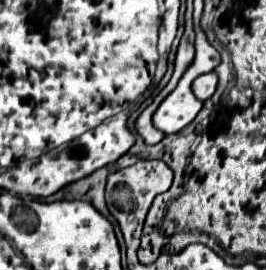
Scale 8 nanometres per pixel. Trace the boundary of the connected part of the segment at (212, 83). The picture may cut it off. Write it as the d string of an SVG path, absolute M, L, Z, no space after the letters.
M209 72L209 74L203 74L199 78L195 78L193 82L193 94L199 98L199 100L207 100L213 96L215 88L217 88L217 74L215 72Z

